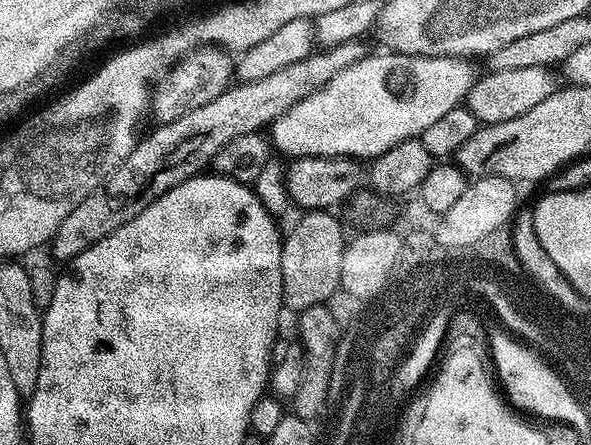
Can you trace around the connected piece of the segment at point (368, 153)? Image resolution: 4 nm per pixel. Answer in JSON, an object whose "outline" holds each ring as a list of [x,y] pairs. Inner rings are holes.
{"outline":[[[392,51],[382,55],[386,56],[363,55],[362,59],[348,66],[348,70],[340,70],[340,74],[332,78],[332,82],[308,94],[308,98],[296,102],[296,106],[276,118],[268,132],[273,147],[277,151],[279,148],[286,158],[340,156],[358,162],[369,162],[384,154],[384,150],[392,150],[392,146],[400,142],[421,137],[422,132],[432,126],[432,122],[437,122],[443,114],[448,114],[448,110],[459,107],[465,101],[476,79],[476,73],[470,69],[471,61],[466,58],[402,56],[399,52]]]}

